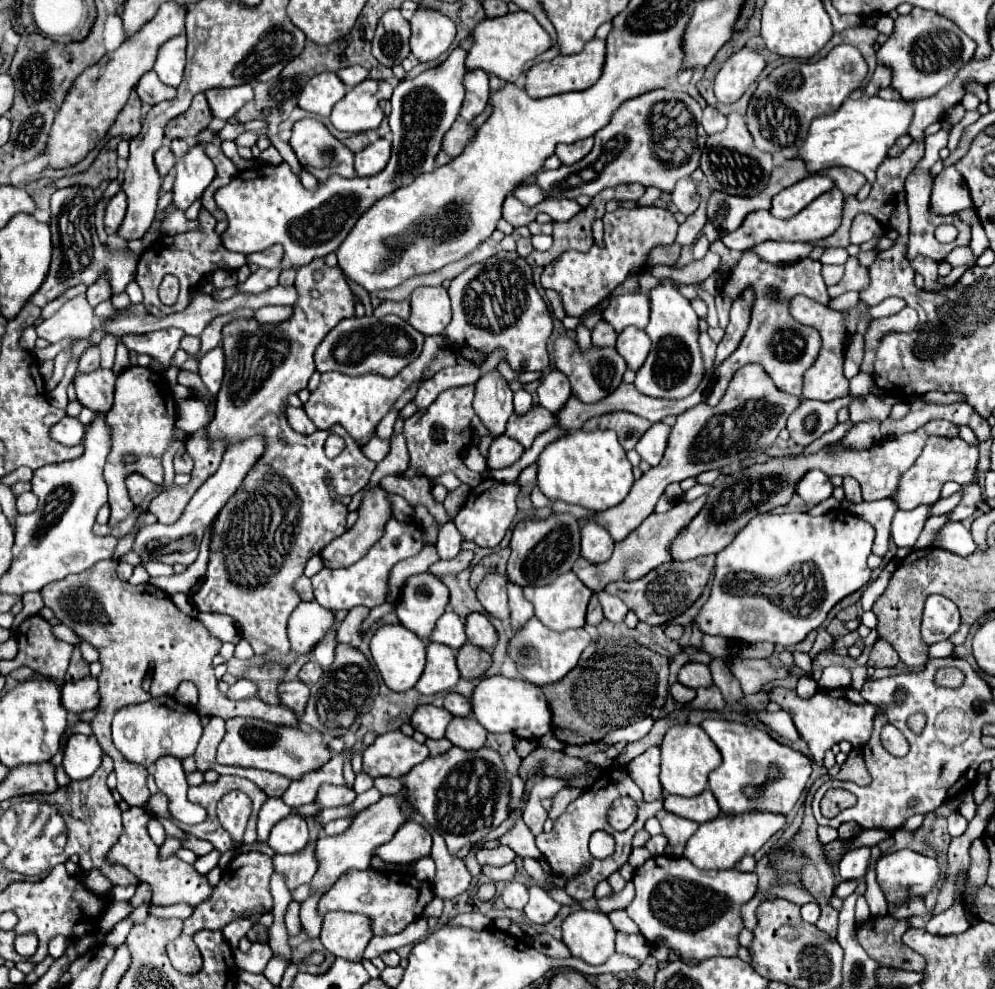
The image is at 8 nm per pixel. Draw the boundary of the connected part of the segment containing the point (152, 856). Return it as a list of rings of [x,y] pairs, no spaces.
[[[130,807],[128,811],[124,811],[122,821],[124,821],[124,833],[120,835],[116,845],[110,849],[108,861],[128,867],[140,881],[150,883],[150,887],[154,891],[152,903],[158,903],[158,905],[174,905],[174,903],[198,905],[198,903],[210,899],[210,893],[214,891],[214,887],[210,885],[208,877],[200,877],[200,873],[196,869],[192,869],[188,863],[184,863],[182,859],[176,859],[176,857],[168,857],[166,861],[158,859],[156,847],[152,845],[154,841],[150,839],[148,831],[146,831],[150,817],[146,817],[146,813],[142,813],[142,807]]]

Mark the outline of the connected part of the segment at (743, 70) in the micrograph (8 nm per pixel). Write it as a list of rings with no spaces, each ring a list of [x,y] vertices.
[[[748,47],[740,49],[722,65],[722,69],[716,75],[716,99],[720,103],[736,103],[744,95],[744,91],[758,79],[764,67],[766,63],[756,51]]]

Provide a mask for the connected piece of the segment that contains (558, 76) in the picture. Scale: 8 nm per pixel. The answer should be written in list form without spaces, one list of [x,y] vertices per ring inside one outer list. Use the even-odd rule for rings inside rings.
[[[592,39],[586,43],[586,47],[580,53],[574,55],[560,55],[552,61],[542,61],[536,63],[534,67],[530,67],[530,71],[526,73],[526,83],[524,83],[524,91],[532,97],[532,99],[542,99],[542,97],[550,97],[550,95],[558,95],[558,93],[566,93],[566,91],[584,91],[588,87],[592,87],[598,77],[602,75],[602,65],[604,65],[604,55],[606,55],[606,43],[600,39]]]

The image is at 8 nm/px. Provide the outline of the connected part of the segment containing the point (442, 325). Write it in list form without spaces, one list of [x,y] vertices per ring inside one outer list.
[[[416,287],[410,295],[410,325],[424,335],[440,335],[452,319],[450,297],[444,287]]]

